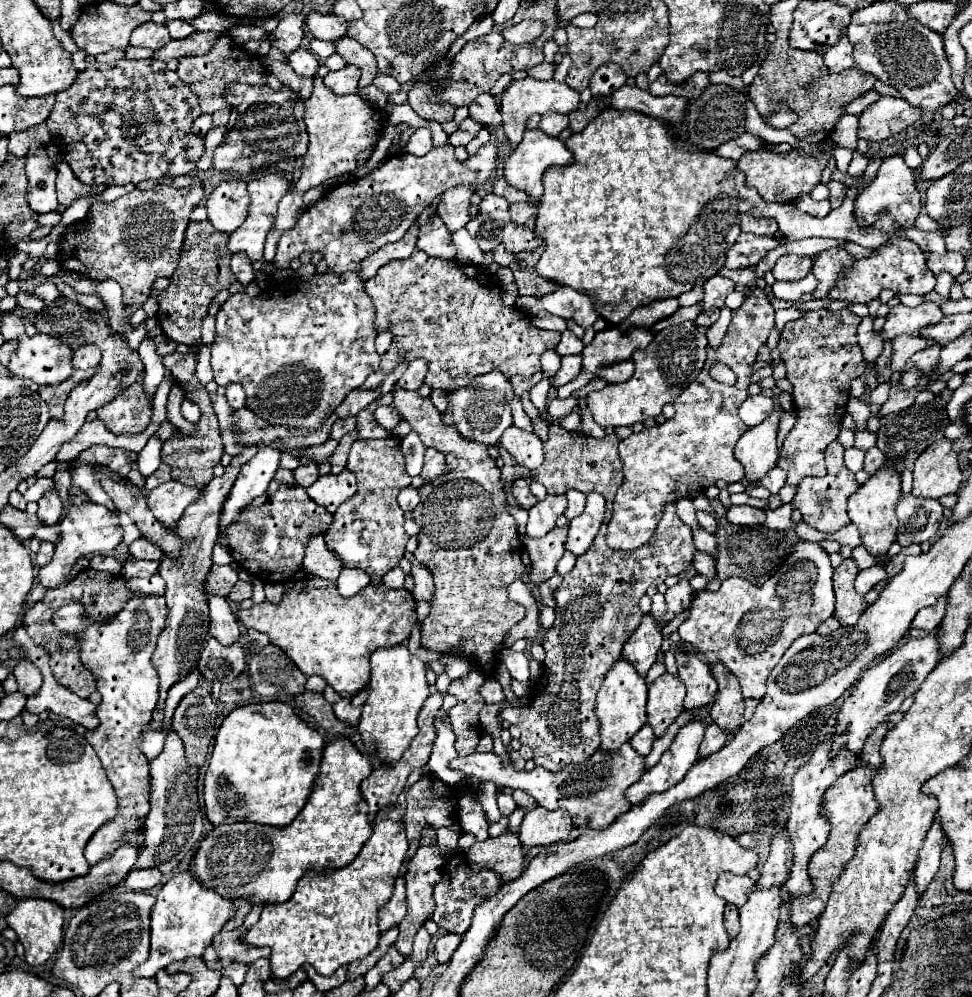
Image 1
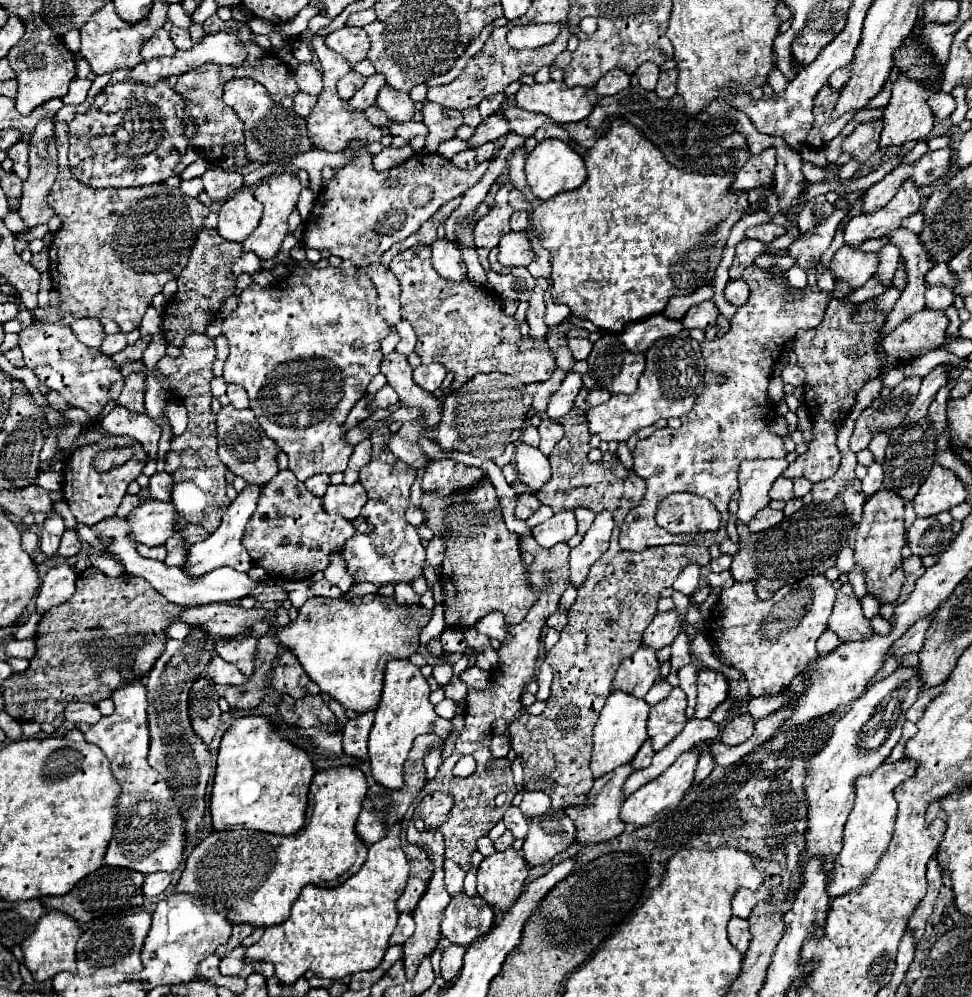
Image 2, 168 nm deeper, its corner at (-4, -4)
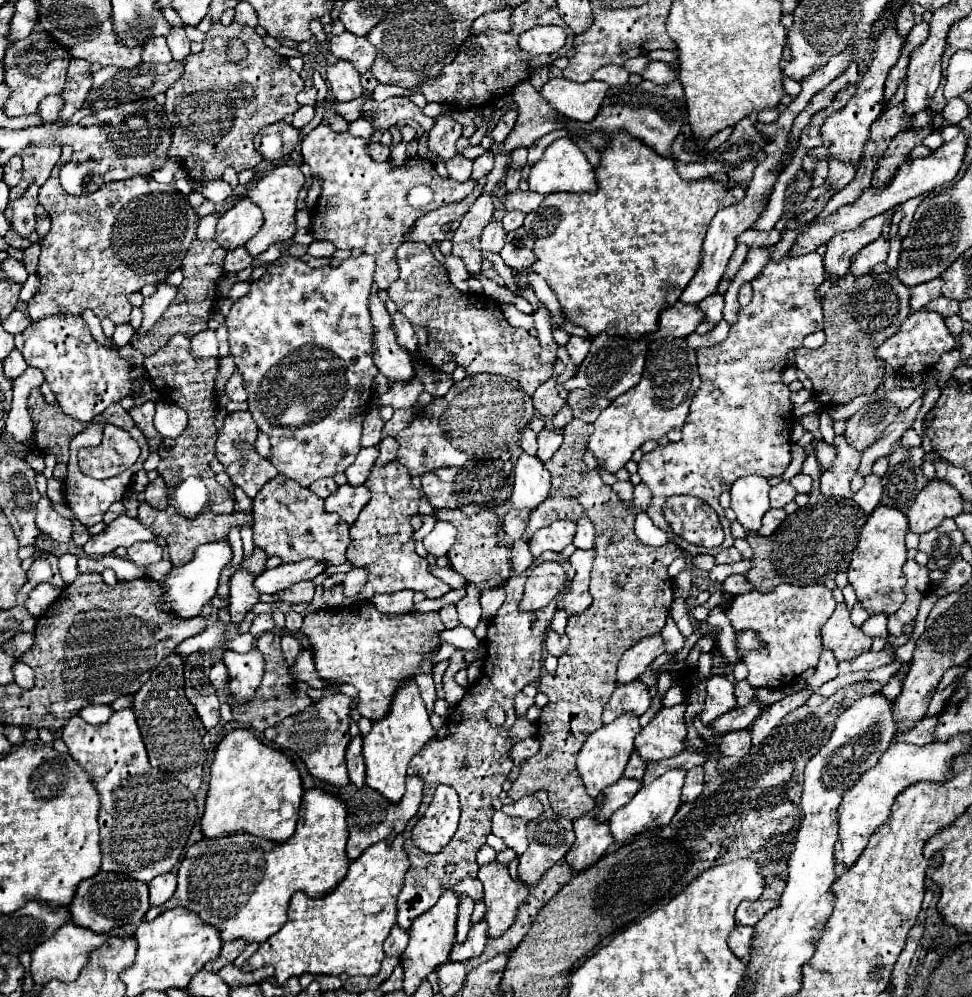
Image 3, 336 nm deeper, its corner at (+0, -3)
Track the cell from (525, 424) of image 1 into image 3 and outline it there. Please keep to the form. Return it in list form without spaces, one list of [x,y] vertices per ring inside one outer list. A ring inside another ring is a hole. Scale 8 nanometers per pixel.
[[[529,428],[523,430],[523,436],[521,436],[521,448],[527,452],[527,454],[535,454],[537,452],[537,434]]]

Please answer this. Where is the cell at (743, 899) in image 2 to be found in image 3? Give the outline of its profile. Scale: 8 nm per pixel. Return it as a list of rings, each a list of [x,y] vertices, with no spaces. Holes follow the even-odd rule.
[[[755,900],[755,902],[741,902],[737,908],[737,924],[743,926],[755,926],[771,908],[775,908],[775,900]]]

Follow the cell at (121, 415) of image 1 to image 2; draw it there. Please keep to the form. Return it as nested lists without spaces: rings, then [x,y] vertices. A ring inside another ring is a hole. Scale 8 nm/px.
[[[113,407],[109,415],[105,415],[101,421],[101,427],[111,435],[123,435],[139,441],[147,455],[157,455],[157,443],[161,437],[161,427],[155,419],[151,419],[145,411],[143,413],[131,413],[125,407]]]

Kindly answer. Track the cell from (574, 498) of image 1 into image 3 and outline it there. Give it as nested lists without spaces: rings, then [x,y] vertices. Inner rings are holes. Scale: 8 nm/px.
[[[579,518],[577,520],[577,534],[575,534],[573,544],[577,548],[589,550],[589,548],[593,548],[593,538],[595,538],[595,530],[593,530],[591,520],[589,518]]]

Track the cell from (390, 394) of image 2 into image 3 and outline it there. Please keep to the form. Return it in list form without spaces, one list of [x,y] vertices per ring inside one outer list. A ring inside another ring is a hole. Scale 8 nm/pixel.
[[[413,378],[409,382],[395,382],[393,388],[389,388],[379,400],[383,406],[411,408],[421,392],[423,392],[423,382],[419,378]]]

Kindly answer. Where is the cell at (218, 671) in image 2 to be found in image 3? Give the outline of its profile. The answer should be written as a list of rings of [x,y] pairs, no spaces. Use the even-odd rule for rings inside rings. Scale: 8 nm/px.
[[[215,662],[215,666],[211,668],[211,674],[209,674],[209,680],[215,686],[215,690],[225,690],[227,688],[229,674],[227,674],[227,668],[225,668],[223,662]]]

